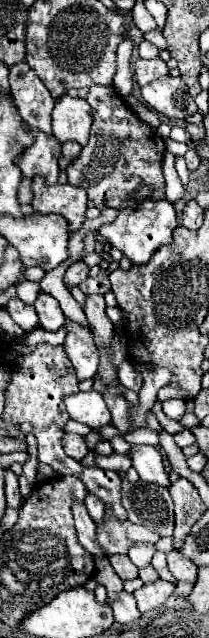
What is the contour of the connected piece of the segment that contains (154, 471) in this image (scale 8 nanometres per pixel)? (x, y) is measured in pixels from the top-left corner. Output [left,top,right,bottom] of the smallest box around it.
[131,446,171,488]

